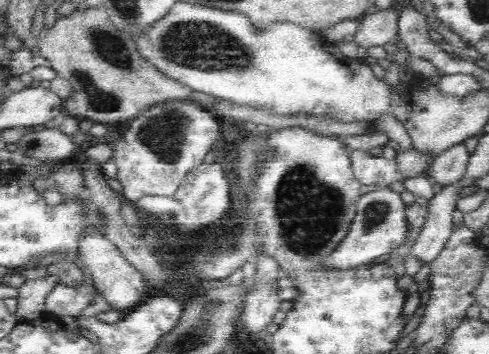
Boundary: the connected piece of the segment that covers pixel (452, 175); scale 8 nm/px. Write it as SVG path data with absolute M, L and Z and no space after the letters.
M462 142L438 153L427 170L430 182L443 187L458 184L466 175L469 156Z

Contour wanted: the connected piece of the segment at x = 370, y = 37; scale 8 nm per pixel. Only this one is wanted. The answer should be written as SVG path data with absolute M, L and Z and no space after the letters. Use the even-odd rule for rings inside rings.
M378 10L374 14L368 14L360 20L358 30L354 32L354 44L358 48L376 48L384 46L386 42L391 42L396 37L398 26L398 15L386 10Z

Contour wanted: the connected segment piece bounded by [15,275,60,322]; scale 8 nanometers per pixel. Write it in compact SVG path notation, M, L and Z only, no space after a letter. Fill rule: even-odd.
M53 275L50 278L33 280L21 285L15 297L17 302L16 319L19 322L30 322L45 314L44 299L48 291L58 283L60 283L59 279Z

